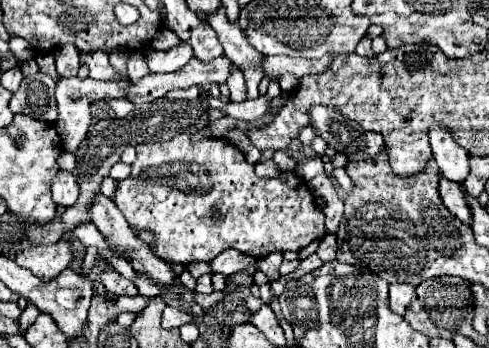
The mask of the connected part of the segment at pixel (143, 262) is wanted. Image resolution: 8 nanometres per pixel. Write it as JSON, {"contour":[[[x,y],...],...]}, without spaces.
{"contour":[[[100,194],[98,198],[94,196],[94,202],[96,202],[96,204],[90,206],[90,214],[92,214],[92,220],[94,220],[96,228],[102,232],[104,238],[108,238],[108,244],[112,244],[112,248],[120,250],[120,252],[126,256],[126,260],[130,262],[130,266],[132,266],[138,274],[146,274],[146,276],[150,276],[152,280],[156,280],[158,284],[162,284],[162,286],[172,284],[176,276],[174,276],[170,264],[164,262],[162,258],[156,258],[156,254],[150,250],[150,246],[144,244],[144,242],[130,230],[128,222],[122,218],[122,214],[120,214],[120,210],[116,208],[116,204],[114,204],[110,198],[106,198],[104,194]]]}

